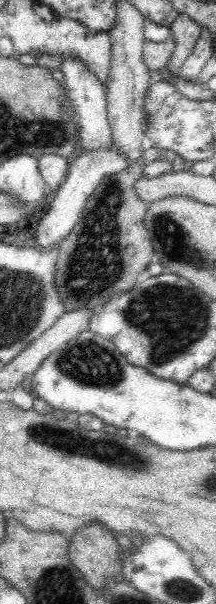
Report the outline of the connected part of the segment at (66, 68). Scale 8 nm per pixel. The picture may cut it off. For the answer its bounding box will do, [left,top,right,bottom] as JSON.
[61,58,113,155]

